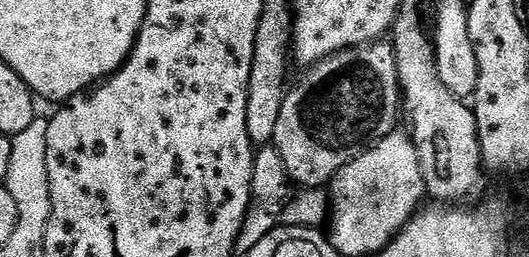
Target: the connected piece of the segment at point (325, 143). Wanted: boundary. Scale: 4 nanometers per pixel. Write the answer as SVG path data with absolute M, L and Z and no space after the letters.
M392 41L341 50L304 73L297 87L286 93L272 145L283 156L294 187L325 188L351 160L398 129L397 109L402 109L403 95Z

